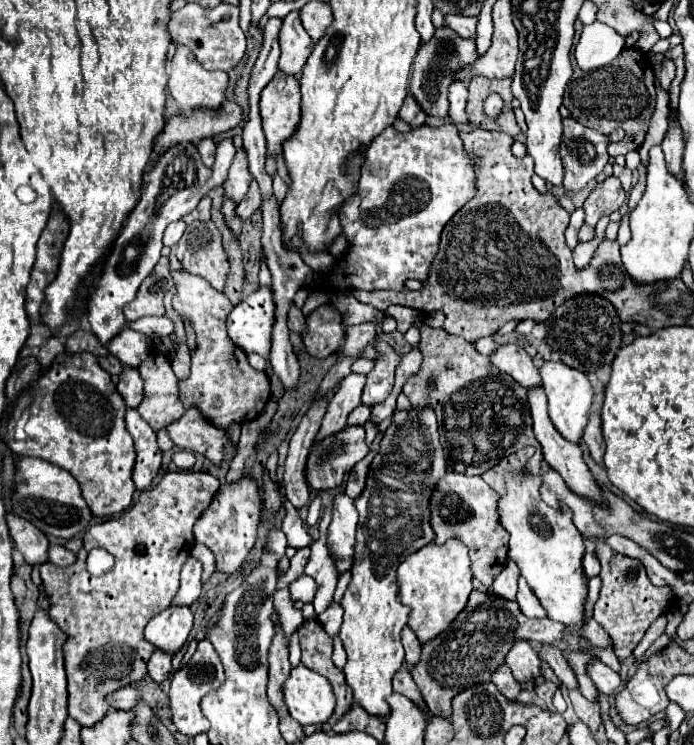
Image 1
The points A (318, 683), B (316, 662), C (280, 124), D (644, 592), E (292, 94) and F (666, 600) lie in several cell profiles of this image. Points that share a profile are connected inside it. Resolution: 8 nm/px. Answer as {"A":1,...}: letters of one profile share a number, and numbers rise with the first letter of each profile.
{"A":1,"B":2,"C":3,"D":4,"E":3,"F":4}

